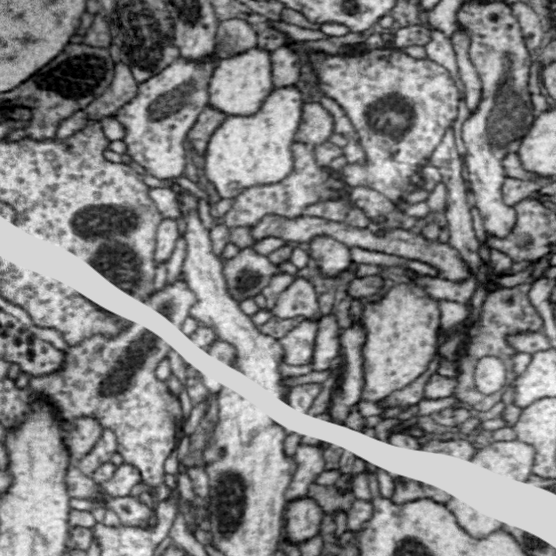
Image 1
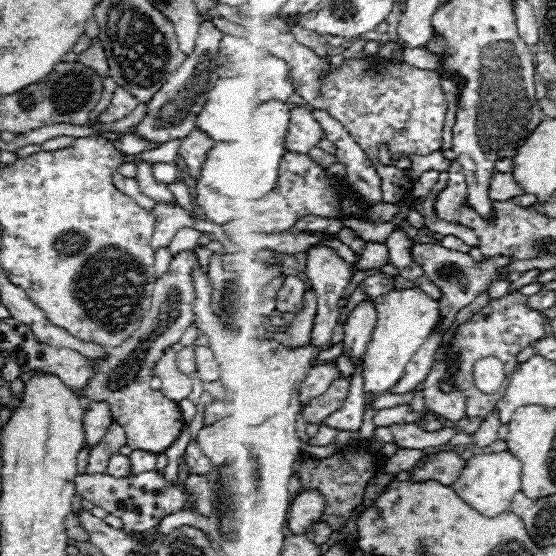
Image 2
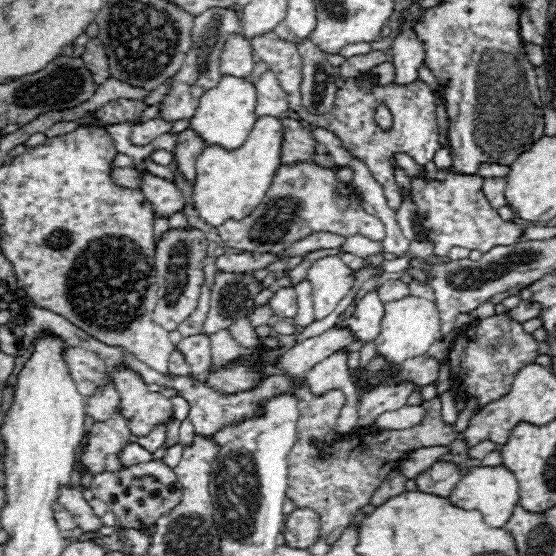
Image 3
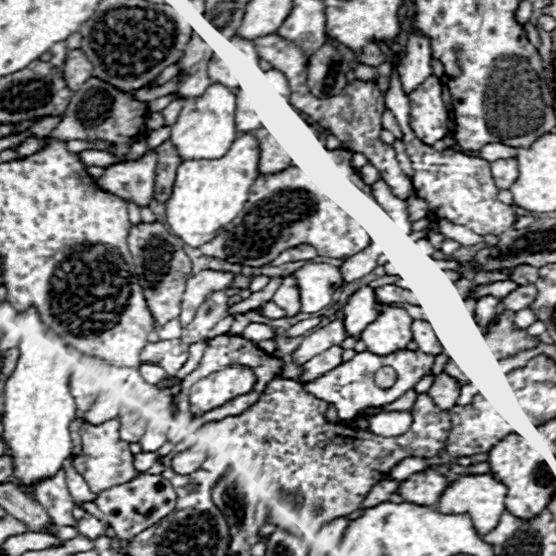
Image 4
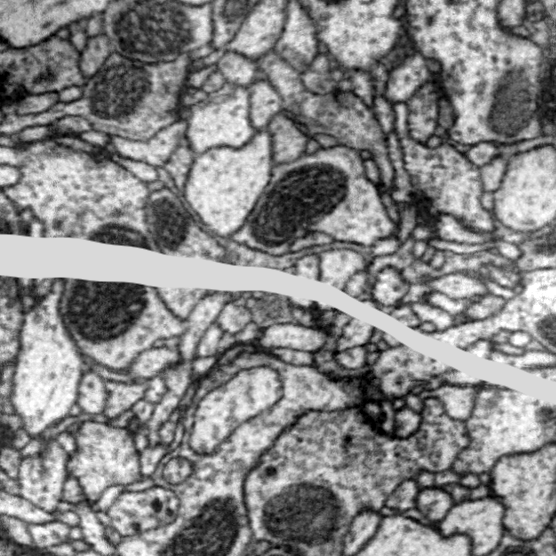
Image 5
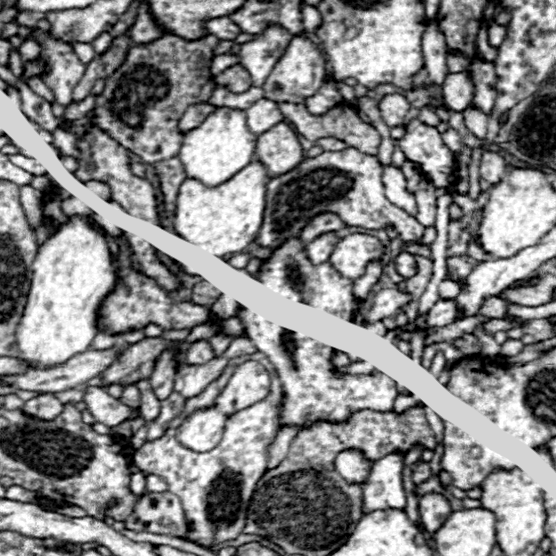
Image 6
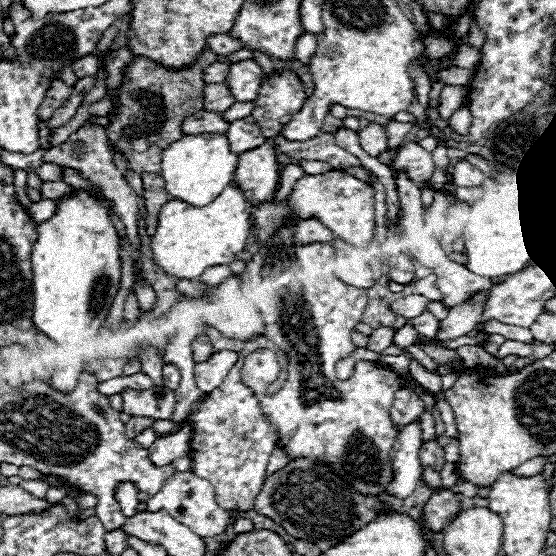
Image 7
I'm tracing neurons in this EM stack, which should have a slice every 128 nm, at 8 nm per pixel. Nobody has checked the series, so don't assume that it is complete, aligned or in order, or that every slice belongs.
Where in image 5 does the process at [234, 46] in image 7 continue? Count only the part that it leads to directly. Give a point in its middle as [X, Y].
[149, 30]

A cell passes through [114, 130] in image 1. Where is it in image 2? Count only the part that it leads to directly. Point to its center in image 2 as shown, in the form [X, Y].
[130, 145]

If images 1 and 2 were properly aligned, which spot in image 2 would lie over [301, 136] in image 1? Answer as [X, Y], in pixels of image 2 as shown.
[295, 140]

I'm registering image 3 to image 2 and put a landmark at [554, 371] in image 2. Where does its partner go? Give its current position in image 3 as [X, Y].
[554, 378]

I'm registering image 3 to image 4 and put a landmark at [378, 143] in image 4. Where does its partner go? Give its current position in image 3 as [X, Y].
[370, 156]

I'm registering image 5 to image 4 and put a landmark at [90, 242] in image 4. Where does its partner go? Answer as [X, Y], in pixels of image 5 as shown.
[113, 218]

